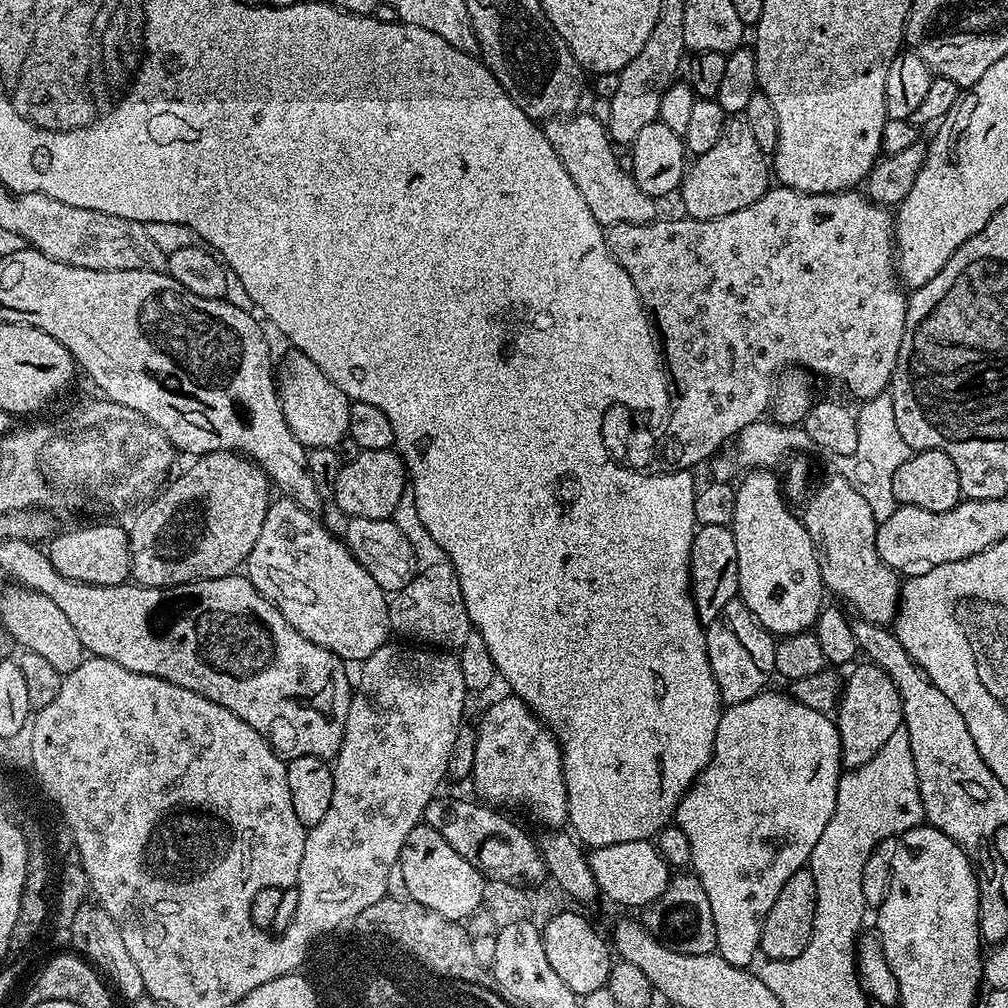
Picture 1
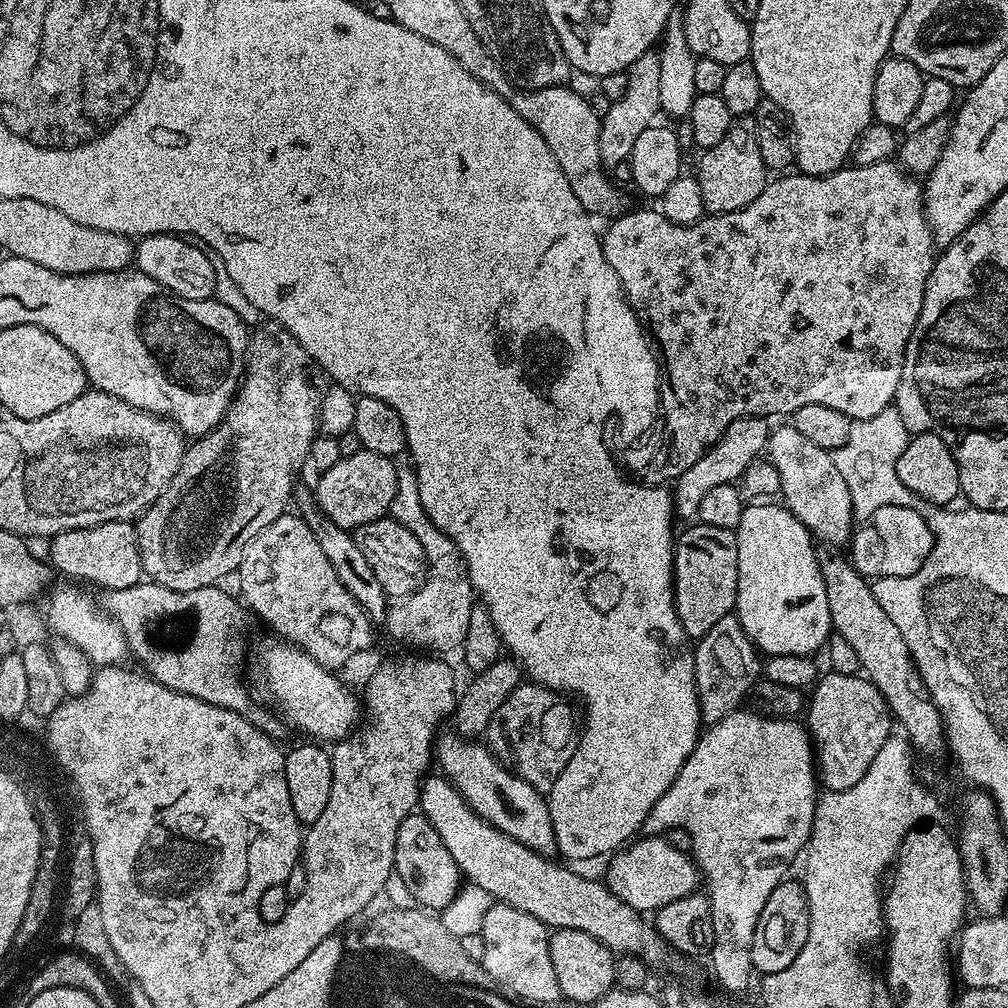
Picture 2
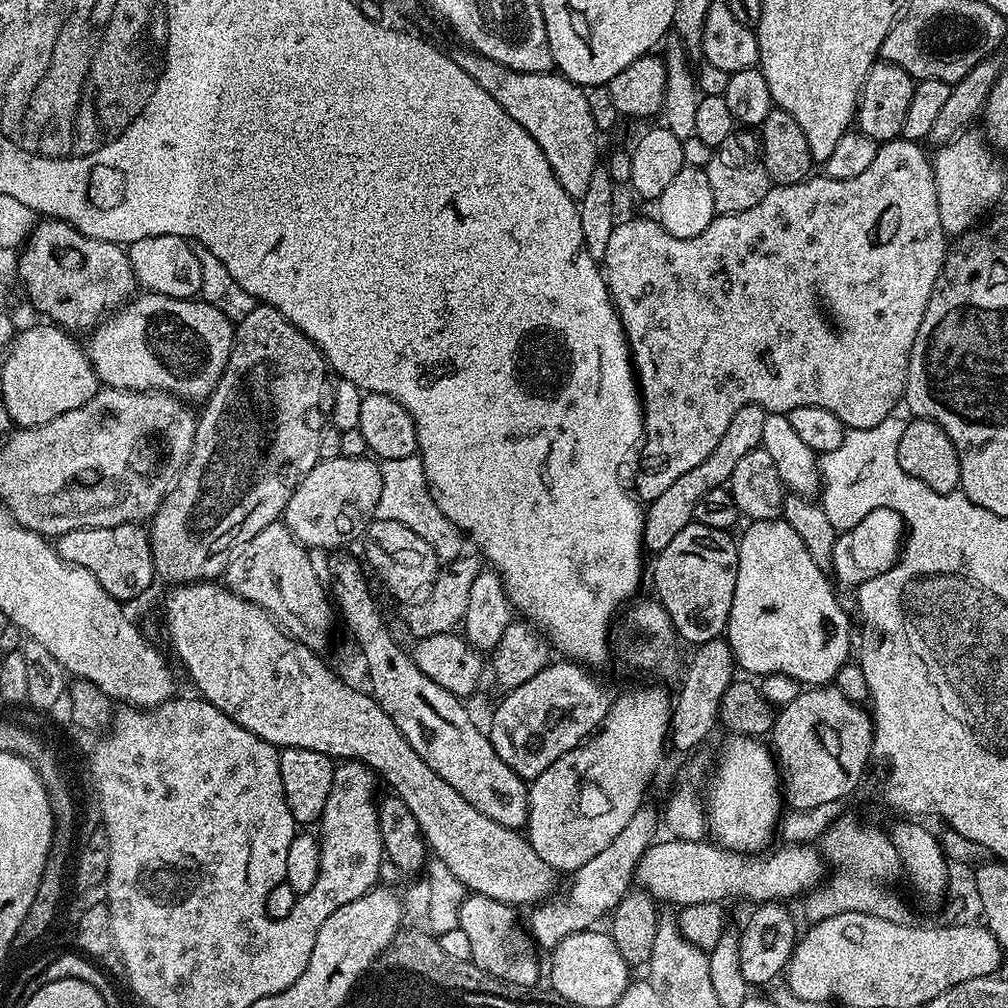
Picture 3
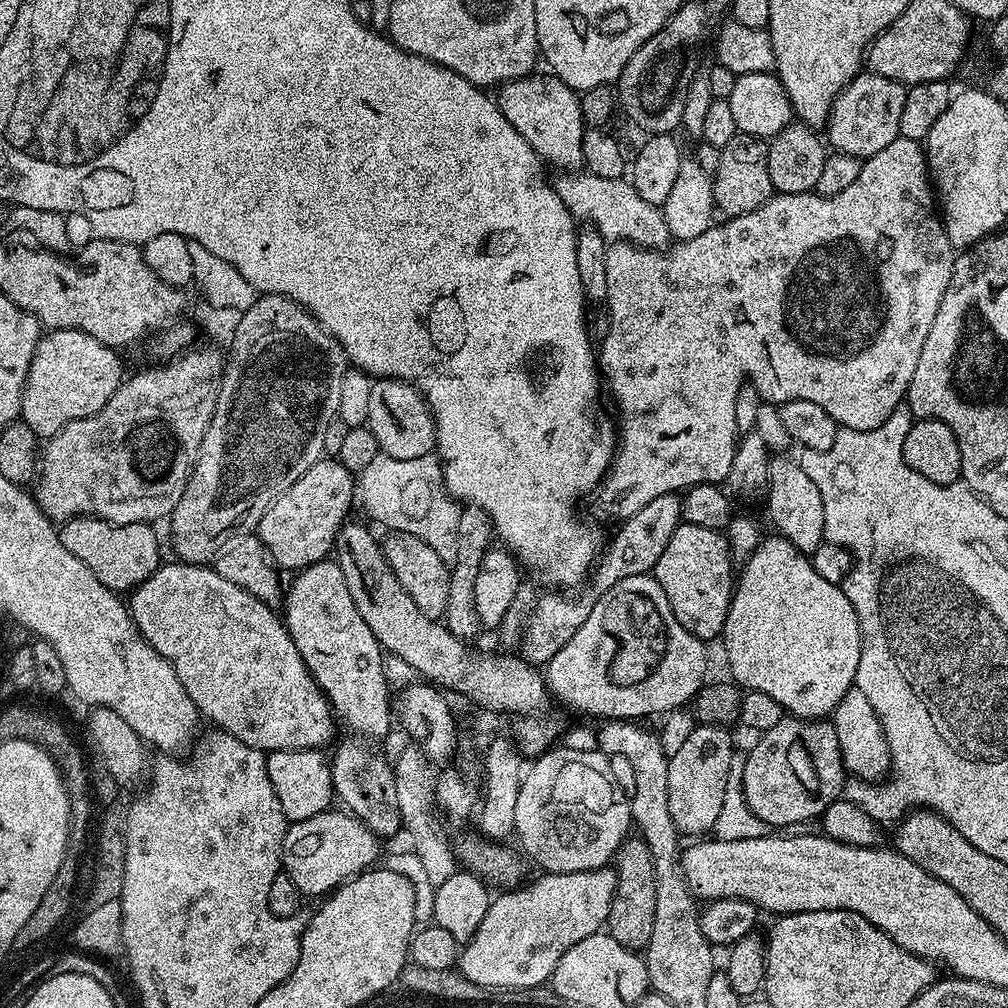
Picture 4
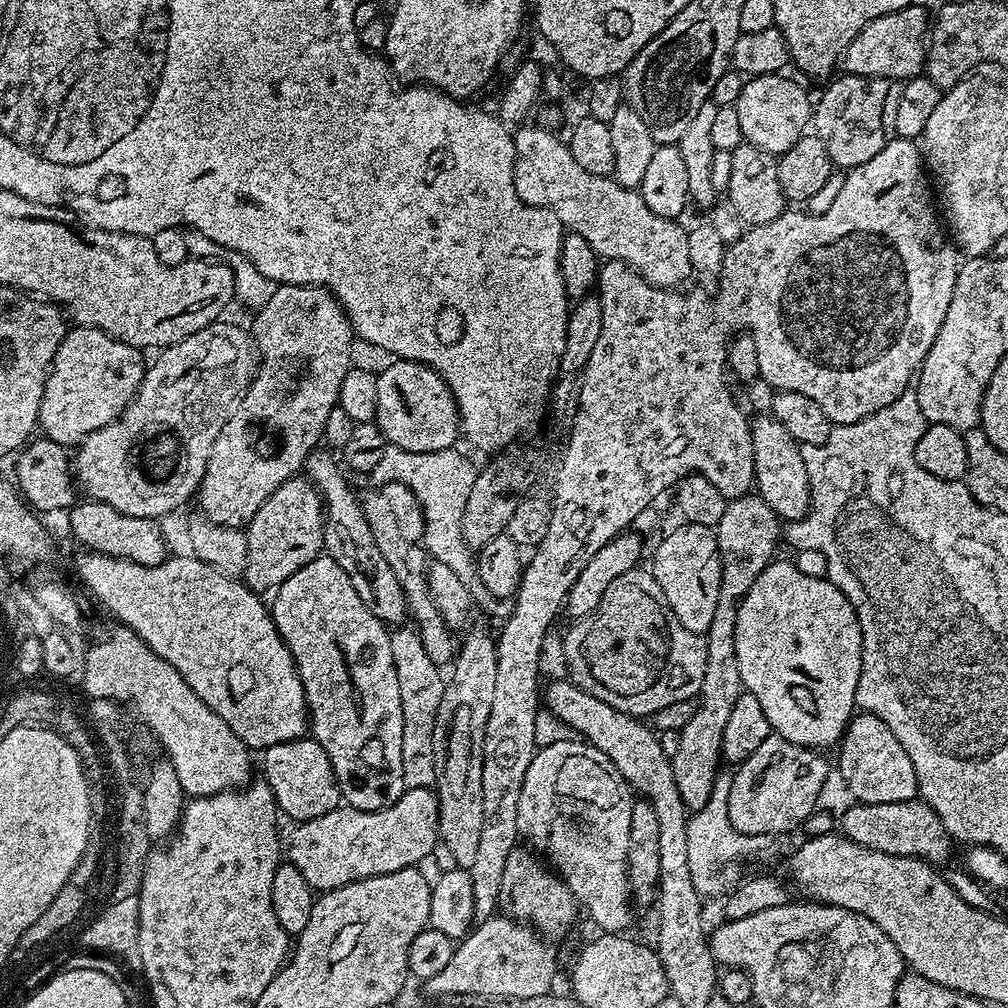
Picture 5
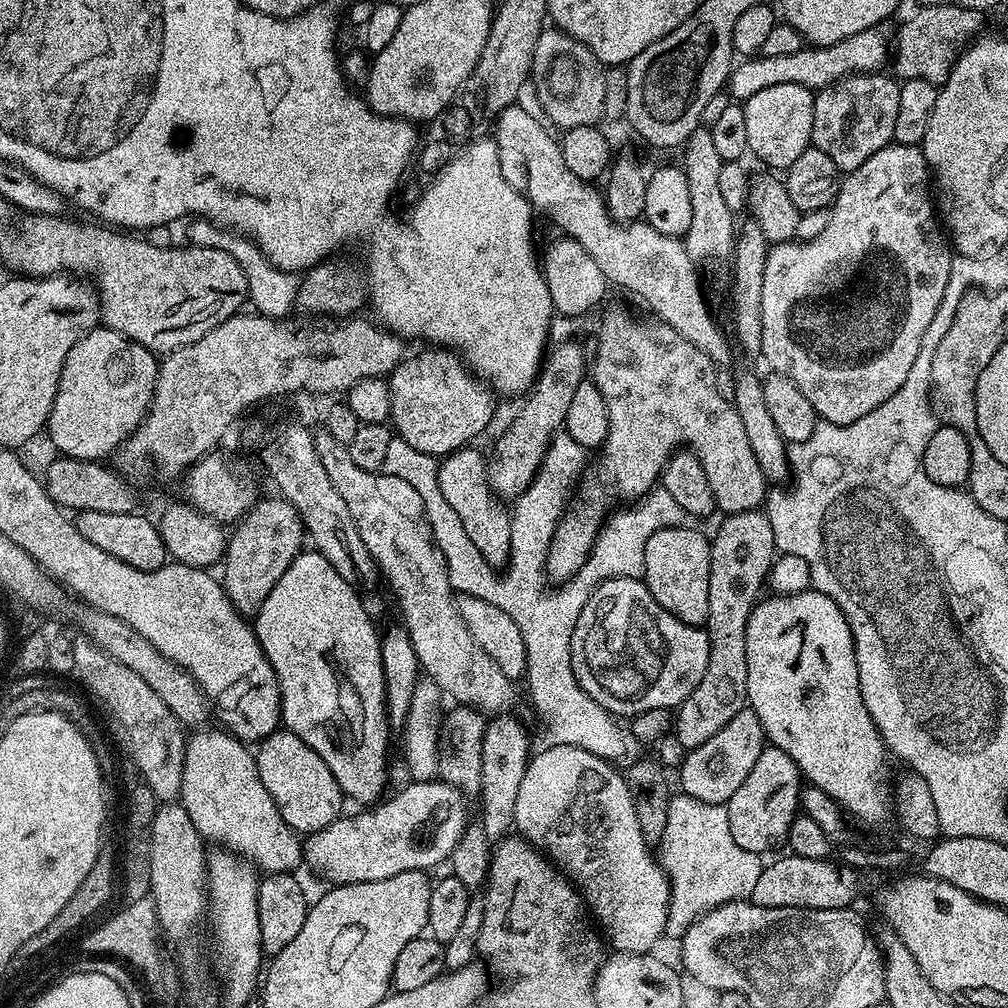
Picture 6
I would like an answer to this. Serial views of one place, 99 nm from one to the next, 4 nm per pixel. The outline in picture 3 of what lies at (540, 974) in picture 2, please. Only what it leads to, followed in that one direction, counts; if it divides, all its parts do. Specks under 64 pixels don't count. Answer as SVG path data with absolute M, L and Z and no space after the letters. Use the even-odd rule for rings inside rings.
M468 894L460 908L459 928L466 930L466 938L470 938L471 963L486 970L491 976L514 982L527 990L541 983L540 960L536 957L537 949L525 929L516 928L516 912L513 905L503 904L494 898Z

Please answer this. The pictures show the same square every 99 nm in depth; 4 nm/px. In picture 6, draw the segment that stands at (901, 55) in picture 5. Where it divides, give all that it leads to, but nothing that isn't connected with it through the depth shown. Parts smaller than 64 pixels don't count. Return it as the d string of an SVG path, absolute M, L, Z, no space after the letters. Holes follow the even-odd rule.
M883 27L867 28L842 42L825 48L819 46L801 46L794 54L782 54L779 58L757 55L744 58L733 67L728 76L726 91L733 101L745 102L758 92L783 83L797 83L811 90L829 88L837 80L846 76L859 76L866 72L879 73L884 63L890 60L890 36Z

